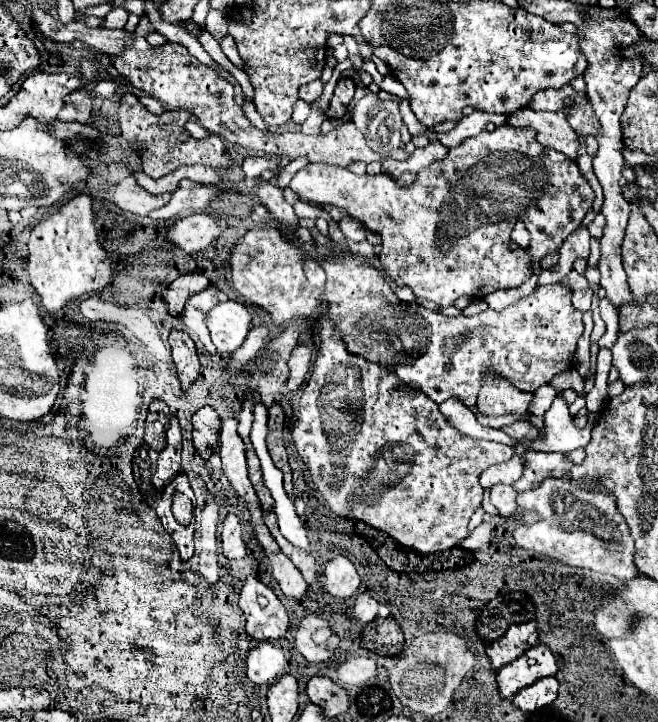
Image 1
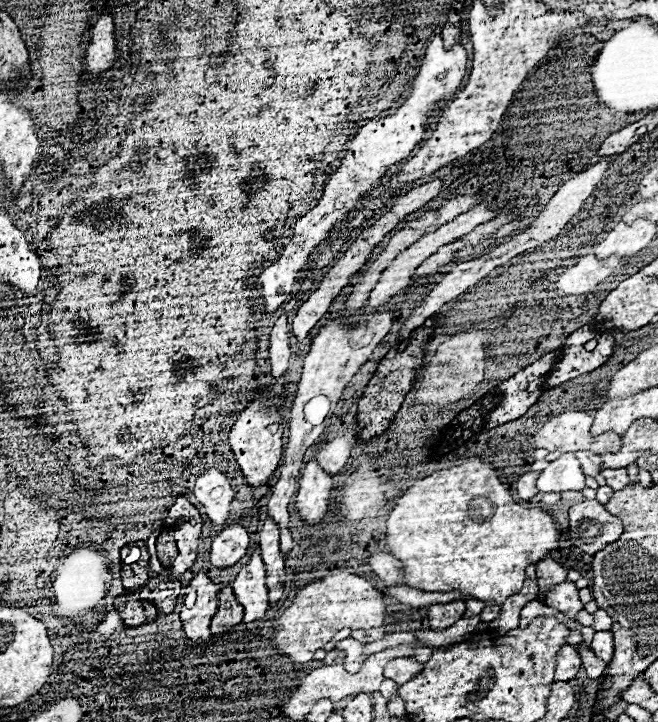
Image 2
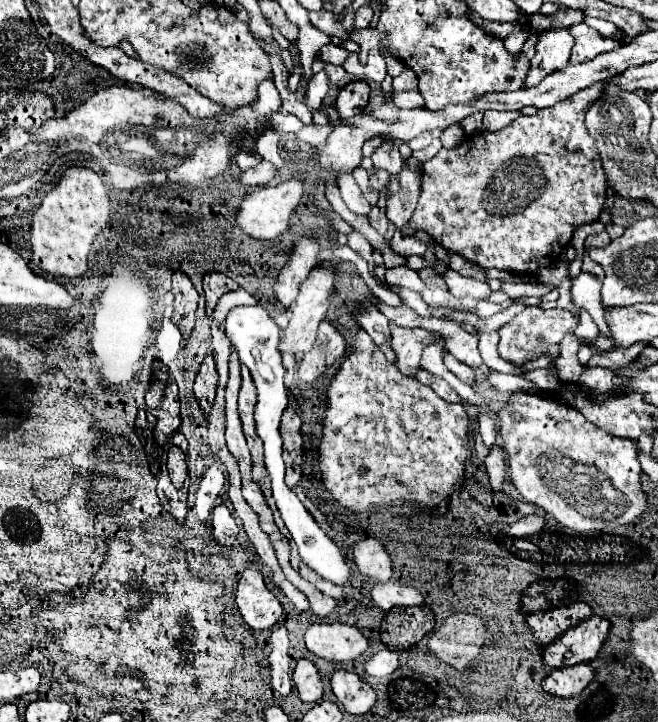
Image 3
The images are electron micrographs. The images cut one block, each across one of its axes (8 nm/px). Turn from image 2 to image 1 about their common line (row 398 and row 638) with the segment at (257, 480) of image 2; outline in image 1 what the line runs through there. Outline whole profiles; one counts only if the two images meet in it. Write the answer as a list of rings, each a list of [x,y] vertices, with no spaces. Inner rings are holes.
[[[250,576],[240,592],[240,608],[246,616],[246,634],[254,640],[278,640],[288,630],[288,614],[276,594]]]

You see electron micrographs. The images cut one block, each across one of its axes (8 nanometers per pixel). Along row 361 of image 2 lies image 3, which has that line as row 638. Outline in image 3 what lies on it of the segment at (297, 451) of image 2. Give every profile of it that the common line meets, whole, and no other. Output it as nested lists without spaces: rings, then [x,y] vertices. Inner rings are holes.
[[[312,624],[304,634],[306,648],[332,662],[350,662],[364,654],[370,646],[366,634],[348,624]]]

